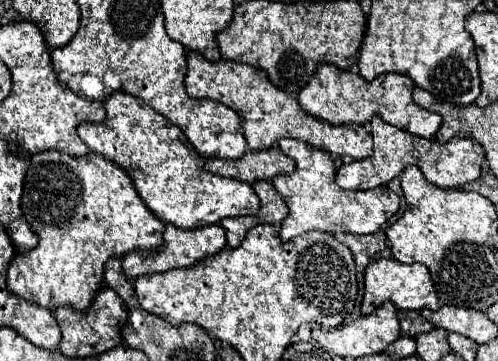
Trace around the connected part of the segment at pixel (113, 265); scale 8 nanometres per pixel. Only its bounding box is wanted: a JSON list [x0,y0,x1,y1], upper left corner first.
[104,258,136,300]

